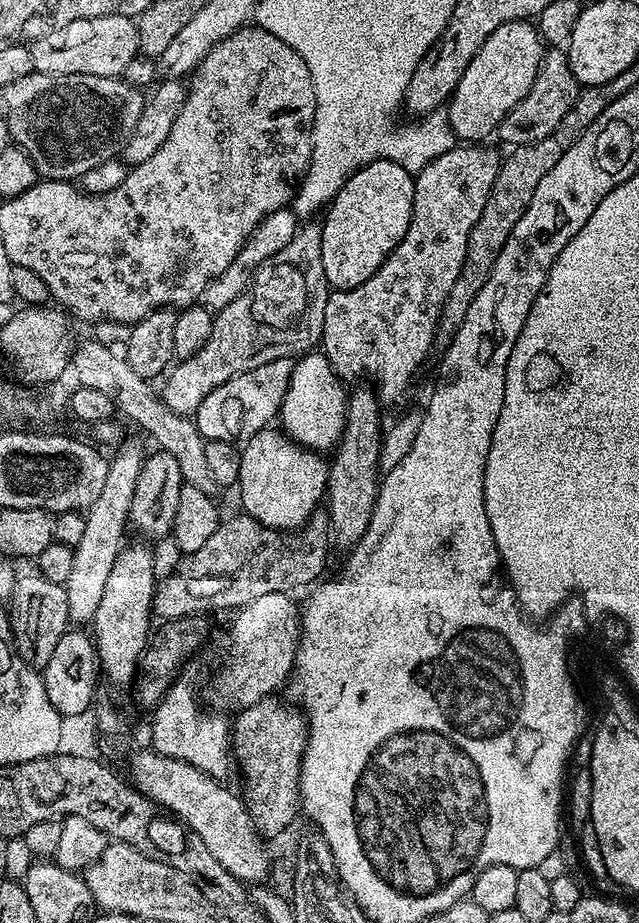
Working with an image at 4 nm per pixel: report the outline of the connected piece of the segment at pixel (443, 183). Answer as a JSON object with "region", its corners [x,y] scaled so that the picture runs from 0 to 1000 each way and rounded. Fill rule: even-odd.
{"region":[[[709,158],[698,167],[692,167],[692,171],[679,171],[673,180],[649,187],[648,228],[629,262],[623,262],[604,284],[598,284],[588,296],[567,306],[567,310],[513,317],[504,365],[507,387],[534,413],[546,414],[562,407],[577,407],[588,415],[588,429],[603,439],[631,436],[638,425],[638,415],[662,397],[670,380],[678,380],[689,337],[729,280],[736,249],[742,249],[748,236],[754,236],[754,228],[761,228],[761,215],[767,215],[773,193],[779,193],[784,166],[776,166],[770,160],[751,159],[757,158]]]}

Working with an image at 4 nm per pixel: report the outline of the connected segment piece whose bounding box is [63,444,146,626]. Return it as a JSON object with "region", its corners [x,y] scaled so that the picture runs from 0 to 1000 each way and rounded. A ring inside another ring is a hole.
{"region":[[[194,481],[182,495],[169,498],[166,527],[160,527],[160,535],[135,553],[135,574],[122,592],[113,595],[116,614],[110,618],[110,626],[102,631],[103,657],[106,670],[114,677],[131,678],[142,673],[153,661],[153,652],[160,652],[160,639],[166,639],[166,626],[172,626],[172,618],[178,618],[182,602],[191,593],[191,581],[197,564],[202,562],[205,537],[218,510],[222,509],[228,495],[227,488],[213,481]]]}

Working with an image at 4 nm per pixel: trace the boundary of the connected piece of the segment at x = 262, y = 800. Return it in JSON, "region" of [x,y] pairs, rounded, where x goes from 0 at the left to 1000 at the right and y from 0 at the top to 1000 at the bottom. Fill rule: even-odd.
{"region":[[[427,752],[368,772],[369,784],[362,788],[363,814],[382,831],[379,866],[401,899],[424,912],[457,893],[469,873],[469,831],[482,807],[482,782],[468,766]]]}

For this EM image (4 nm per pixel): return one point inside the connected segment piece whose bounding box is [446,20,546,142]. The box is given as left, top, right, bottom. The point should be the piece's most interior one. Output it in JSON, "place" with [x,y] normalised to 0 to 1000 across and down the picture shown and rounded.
{"place":[784,80]}

